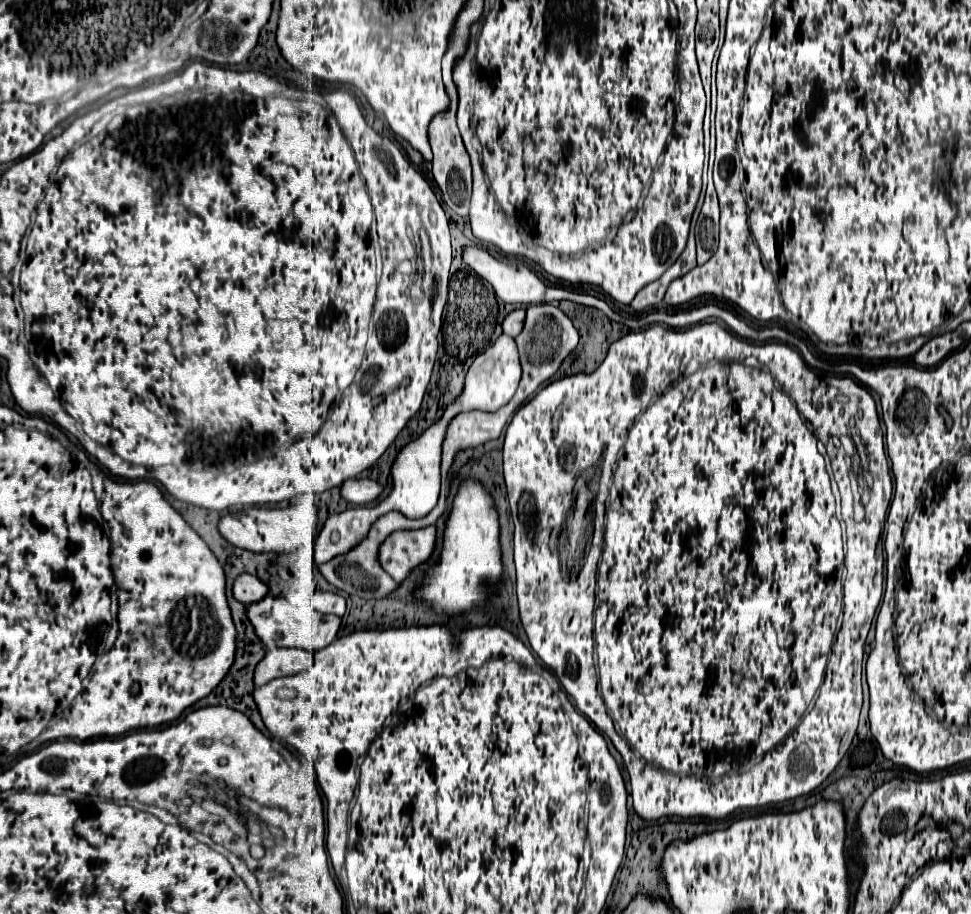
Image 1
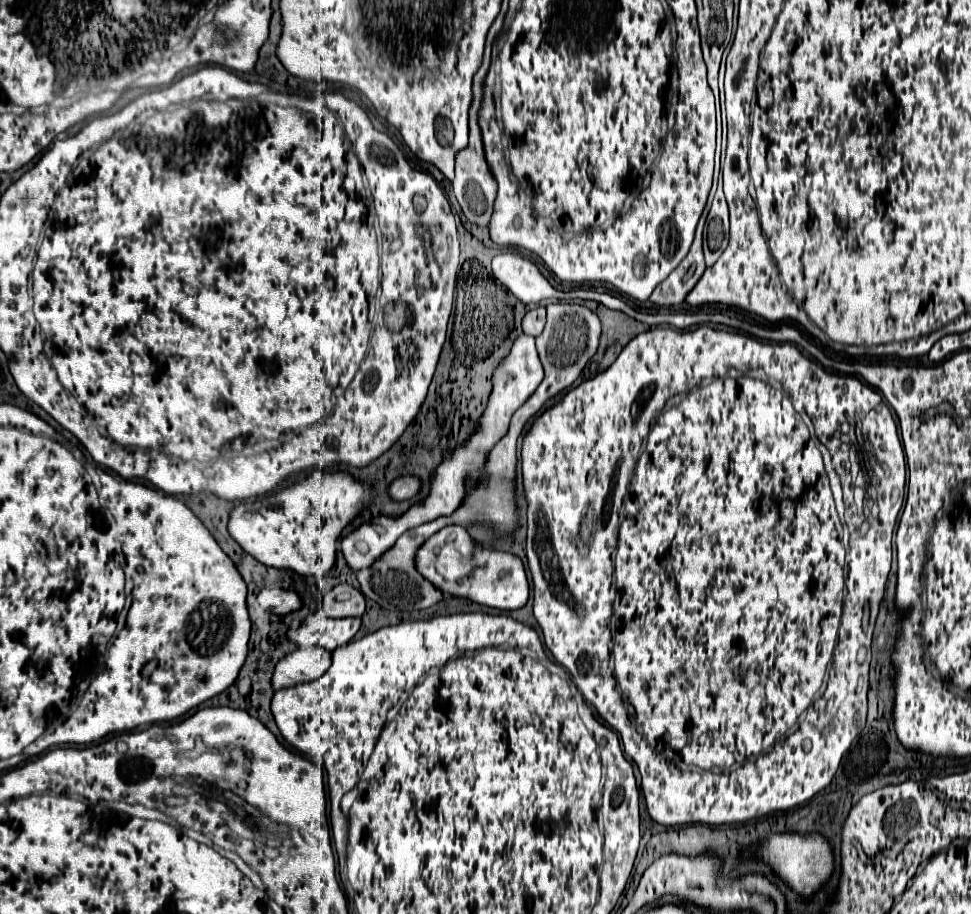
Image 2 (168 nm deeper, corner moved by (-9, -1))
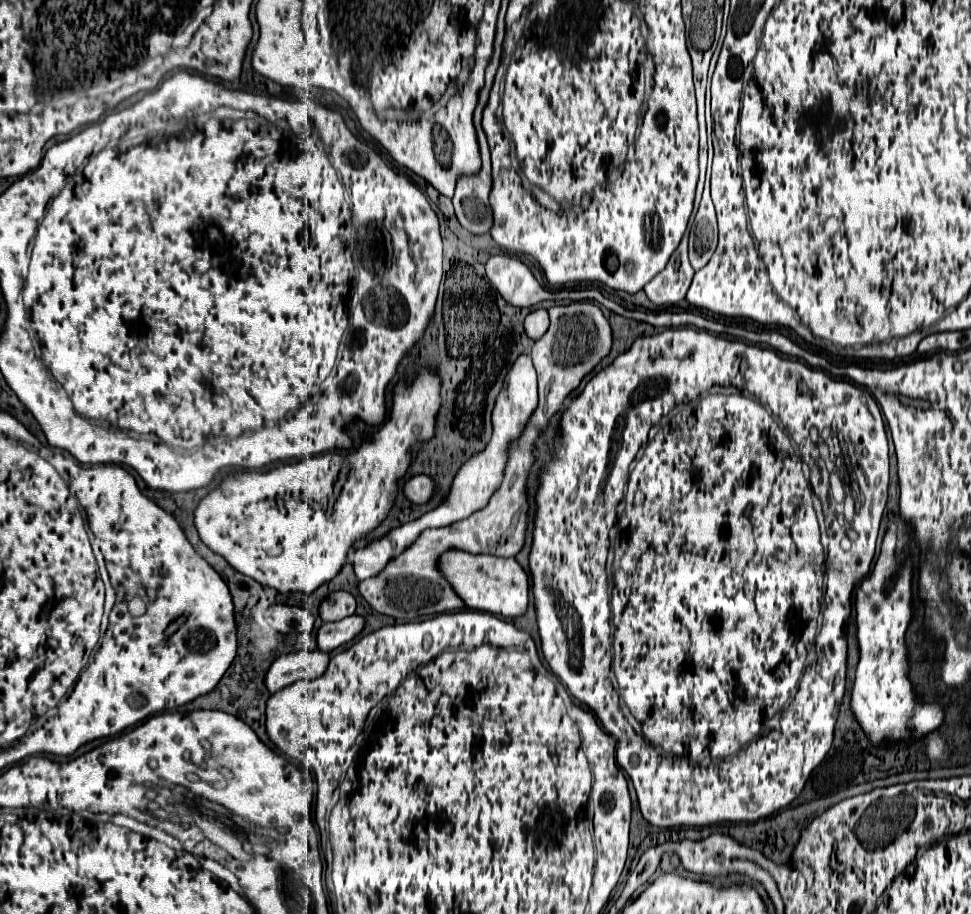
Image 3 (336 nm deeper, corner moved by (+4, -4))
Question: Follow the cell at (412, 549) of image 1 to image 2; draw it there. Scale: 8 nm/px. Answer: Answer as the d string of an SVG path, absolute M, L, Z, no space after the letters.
M458 525L444 527L436 535L432 535L416 553L416 567L444 593L464 597L492 609L522 609L530 597L530 583L522 559L512 553L480 547L468 535L468 531Z

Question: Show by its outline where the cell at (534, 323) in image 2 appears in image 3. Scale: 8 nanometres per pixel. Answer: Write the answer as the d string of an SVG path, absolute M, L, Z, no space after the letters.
M537 308L537 310L529 312L523 326L525 326L527 336L531 336L531 340L539 340L549 328L549 314L547 314L547 310Z

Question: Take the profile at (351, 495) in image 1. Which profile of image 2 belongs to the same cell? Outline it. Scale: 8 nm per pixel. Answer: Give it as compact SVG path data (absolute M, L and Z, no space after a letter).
M400 477L390 485L390 495L396 501L404 501L404 499L412 499L416 493L420 493L422 483L418 477Z

